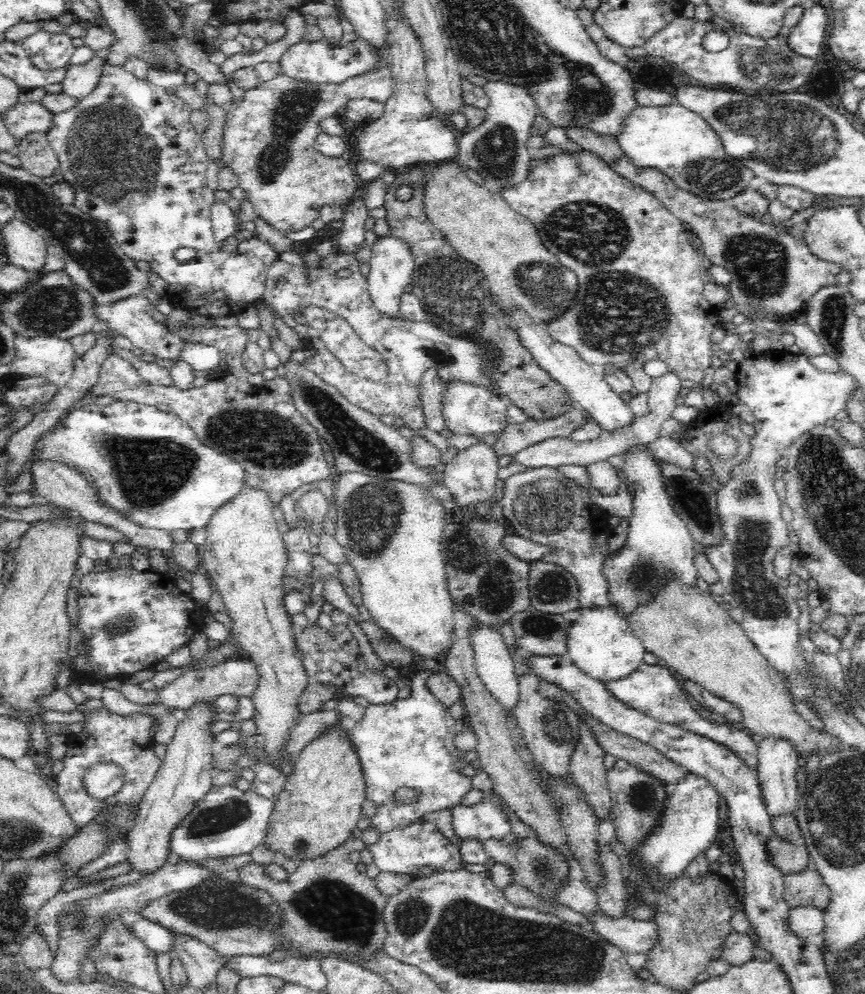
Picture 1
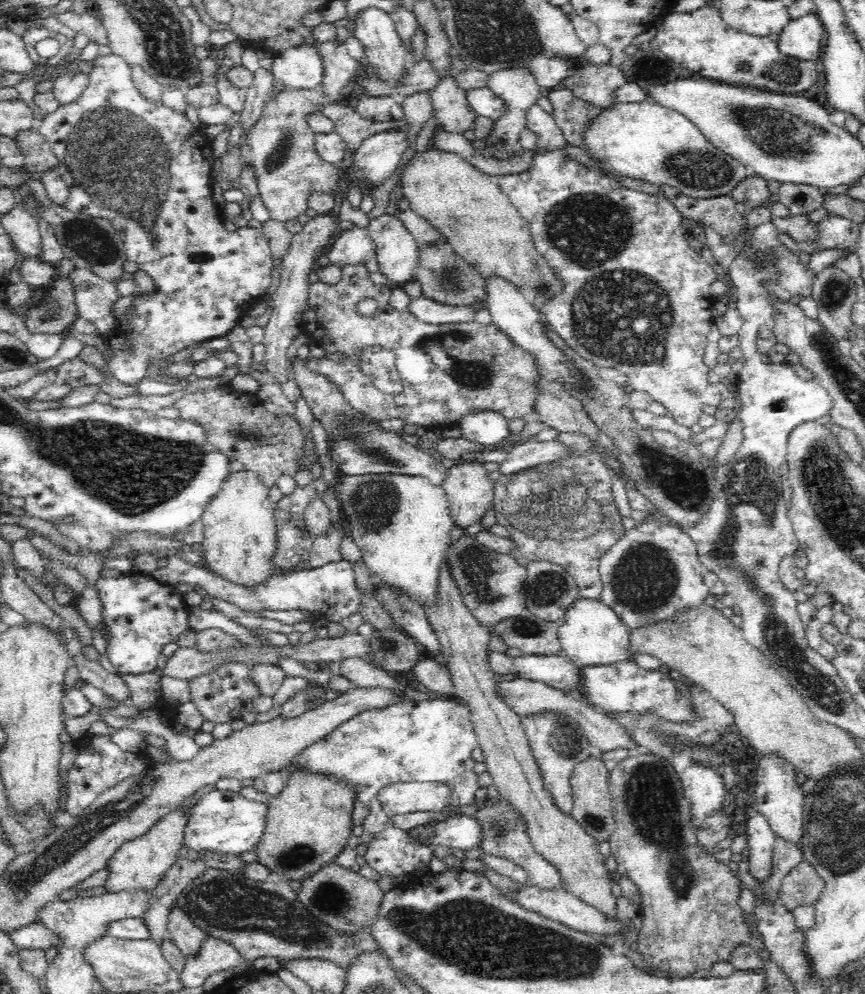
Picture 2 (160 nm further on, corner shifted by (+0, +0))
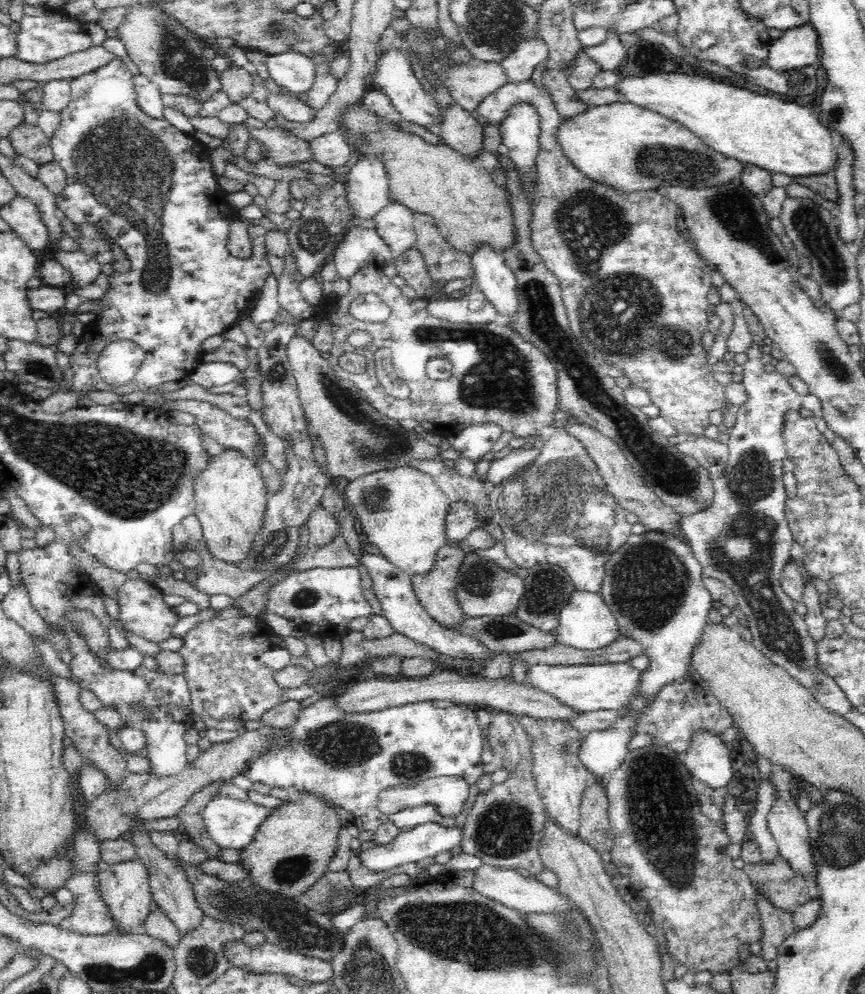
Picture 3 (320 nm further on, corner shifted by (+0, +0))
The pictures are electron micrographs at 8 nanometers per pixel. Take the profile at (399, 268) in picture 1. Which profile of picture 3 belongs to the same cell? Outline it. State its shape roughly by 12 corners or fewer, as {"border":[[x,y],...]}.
{"border":[[390,202],[372,217],[394,261],[416,246],[413,214]]}

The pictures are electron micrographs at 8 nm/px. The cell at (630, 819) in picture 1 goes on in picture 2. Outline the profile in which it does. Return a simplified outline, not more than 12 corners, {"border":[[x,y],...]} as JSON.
{"border":[[631,754],[609,773],[637,950],[667,978],[750,936],[742,881],[696,845],[681,777]]}

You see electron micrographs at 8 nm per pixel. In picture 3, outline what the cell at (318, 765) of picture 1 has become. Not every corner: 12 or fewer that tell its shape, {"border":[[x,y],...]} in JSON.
{"border":[[302,789],[269,812],[239,863],[289,898],[328,872],[338,806]]}

